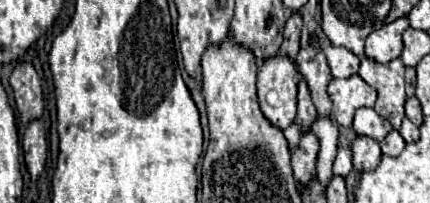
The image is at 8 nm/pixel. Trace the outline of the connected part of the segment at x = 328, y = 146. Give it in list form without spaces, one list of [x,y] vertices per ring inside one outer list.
[[[318,116],[314,120],[314,126],[310,128],[320,142],[320,152],[318,152],[318,162],[316,162],[318,180],[324,186],[328,186],[330,176],[332,176],[332,164],[336,158],[336,148],[338,148],[338,126],[328,116],[326,118]]]

